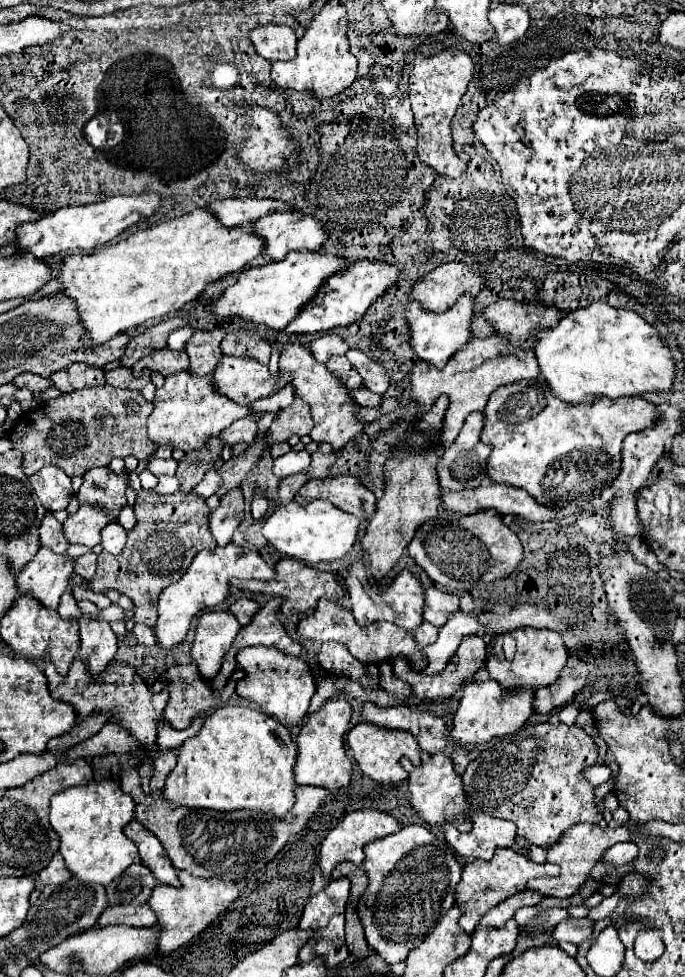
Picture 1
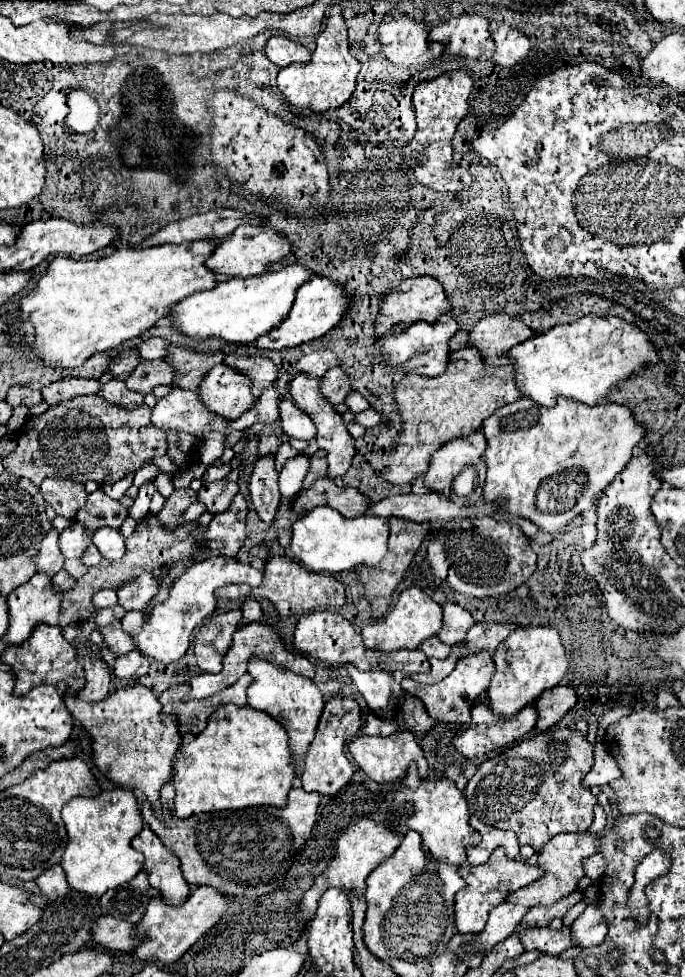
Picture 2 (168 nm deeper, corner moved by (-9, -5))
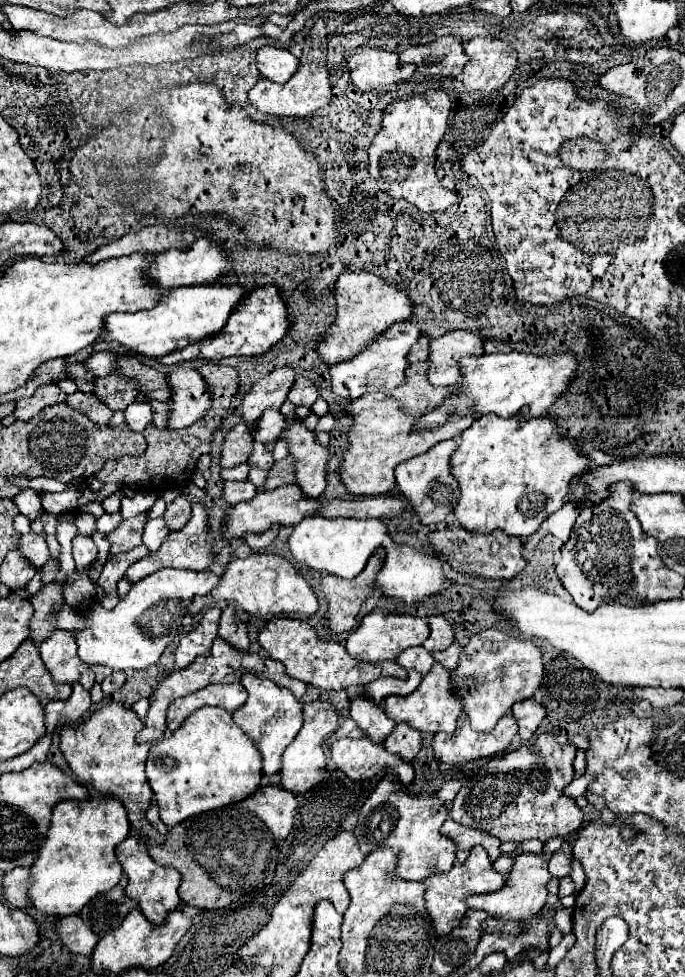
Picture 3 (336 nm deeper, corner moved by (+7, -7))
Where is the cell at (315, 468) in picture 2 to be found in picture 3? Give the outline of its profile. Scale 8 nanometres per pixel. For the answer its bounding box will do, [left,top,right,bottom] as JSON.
[264,457,296,491]

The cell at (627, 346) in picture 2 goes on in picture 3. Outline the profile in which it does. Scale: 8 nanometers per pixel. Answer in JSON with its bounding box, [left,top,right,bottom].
[414,353,576,431]

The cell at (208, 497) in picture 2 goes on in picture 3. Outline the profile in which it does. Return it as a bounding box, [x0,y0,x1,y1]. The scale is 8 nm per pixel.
[164,495,192,533]

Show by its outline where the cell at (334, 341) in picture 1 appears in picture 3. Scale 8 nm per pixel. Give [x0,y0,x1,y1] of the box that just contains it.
[240,369,296,423]

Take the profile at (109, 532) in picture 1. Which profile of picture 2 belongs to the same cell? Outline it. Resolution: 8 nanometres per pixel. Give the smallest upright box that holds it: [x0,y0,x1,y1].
[94,527,126,561]

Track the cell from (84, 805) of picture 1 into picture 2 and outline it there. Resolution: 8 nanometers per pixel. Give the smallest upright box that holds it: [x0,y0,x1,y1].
[62,789,144,897]

